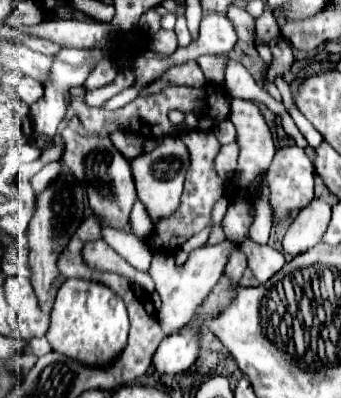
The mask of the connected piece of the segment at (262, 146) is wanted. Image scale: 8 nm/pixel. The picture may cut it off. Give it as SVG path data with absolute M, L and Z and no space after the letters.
M234 99L232 101L232 113L228 117L234 127L236 127L236 143L240 147L240 157L238 157L238 167L236 167L236 173L232 177L232 181L240 187L240 189L248 189L254 179L258 177L260 171L268 169L274 153L276 153L276 147L274 147L274 139L272 139L272 133L260 113L260 109L252 103L252 101L244 101L244 99Z

